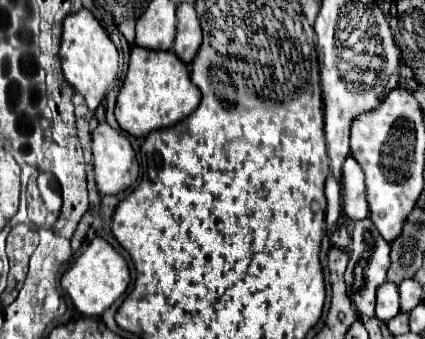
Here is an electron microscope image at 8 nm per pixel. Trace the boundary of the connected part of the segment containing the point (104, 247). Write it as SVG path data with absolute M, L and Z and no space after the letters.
M95 237L87 251L81 253L73 265L61 275L61 287L71 297L75 309L85 317L101 317L109 305L119 299L129 287L129 267L127 261L101 237Z

